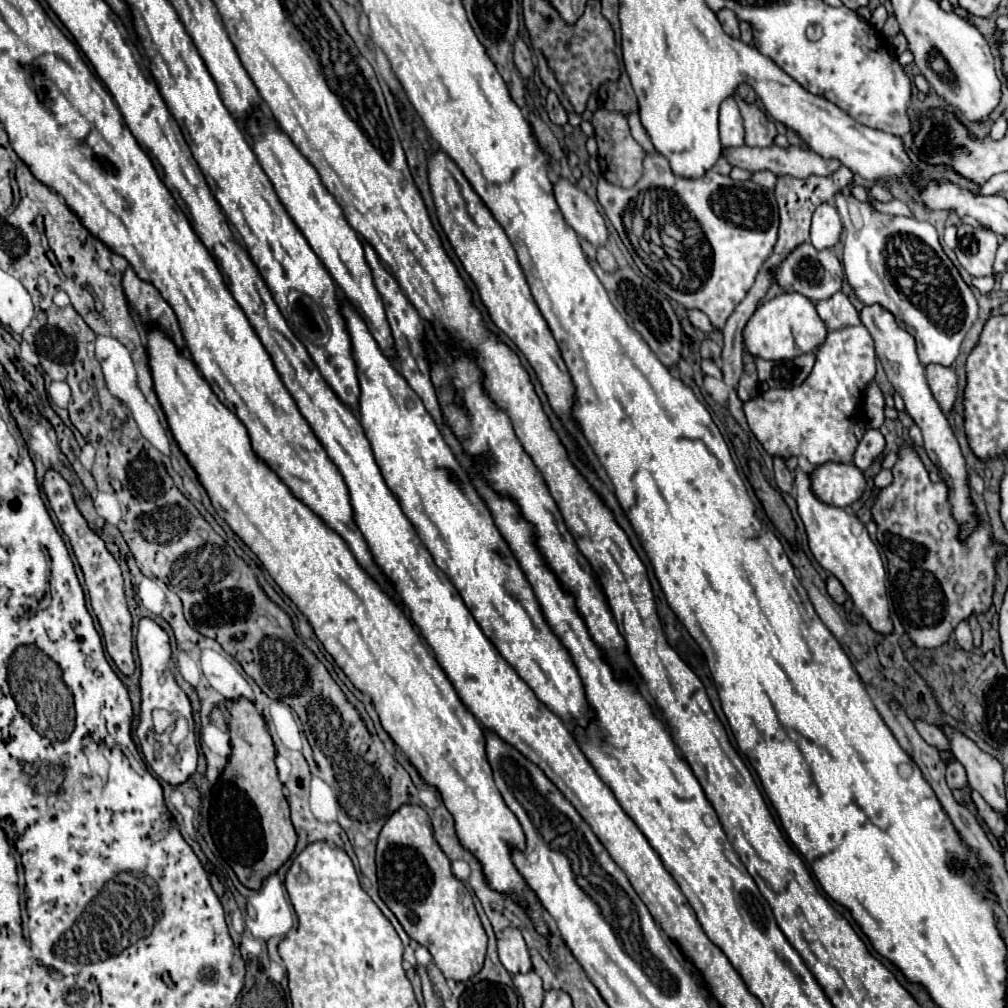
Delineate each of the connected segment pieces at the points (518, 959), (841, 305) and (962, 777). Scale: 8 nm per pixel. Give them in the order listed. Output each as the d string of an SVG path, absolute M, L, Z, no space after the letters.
M506 928L498 934L498 956L504 968L514 976L518 972L530 972L532 962L526 942L518 928Z
M836 292L832 298L816 302L818 316L826 324L828 330L838 330L842 326L854 326L860 324L860 316L846 294Z
M955 759L946 768L946 782L948 782L948 786L952 790L963 789L968 786L966 771L962 764Z

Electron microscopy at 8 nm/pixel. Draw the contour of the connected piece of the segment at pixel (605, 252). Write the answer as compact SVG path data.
M604 246L596 248L596 260L598 260L600 268L606 270L606 272L614 272L614 270L618 268L618 266L616 266L616 260L614 260L614 256L612 256L612 252L610 252L608 248L604 248Z

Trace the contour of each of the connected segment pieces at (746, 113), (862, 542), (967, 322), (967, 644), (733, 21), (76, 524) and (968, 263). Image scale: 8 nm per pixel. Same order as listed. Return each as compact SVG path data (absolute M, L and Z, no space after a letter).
M734 92L734 100L742 112L744 128L746 128L746 146L770 146L774 144L776 126L772 120L768 120L766 112L760 110L756 104L748 104L740 98L738 92Z
M796 468L794 476L796 476L794 490L796 490L798 514L804 522L808 534L808 546L816 562L842 582L854 606L868 620L872 630L876 630L878 634L892 634L894 626L890 620L890 608L886 596L886 570L876 544L870 540L866 532L866 526L854 514L820 502L810 490L810 476L806 472Z
M844 192L834 196L834 204L846 230L842 264L856 298L864 306L878 304L892 312L896 322L914 334L918 358L924 366L952 366L966 330L978 316L978 304L956 266L944 254L936 228L916 218L882 214Z
M966 620L956 626L954 636L956 636L956 642L958 642L958 646L962 650L966 650L966 652L972 650L972 634L970 634L970 628L968 628L968 622Z
M720 10L718 12L718 20L724 28L724 32L728 32L728 36L732 38L740 38L740 28L738 28L738 18L732 10Z
M48 470L44 476L44 492L48 496L48 502L64 530L64 534L70 538L74 556L84 572L84 580L88 586L88 596L90 596L90 604L94 614L98 616L100 628L102 628L102 636L104 636L104 644L106 650L110 654L110 658L114 660L114 664L118 666L118 670L126 676L130 676L134 672L134 656L132 656L132 616L128 612L126 606L126 598L124 598L124 579L118 562L112 558L112 554L106 550L104 542L100 540L100 536L96 536L84 516L78 512L70 486L68 482L56 472L56 470Z
M962 224L958 228L958 246L954 248L960 264L972 276L992 276L998 240L994 232Z

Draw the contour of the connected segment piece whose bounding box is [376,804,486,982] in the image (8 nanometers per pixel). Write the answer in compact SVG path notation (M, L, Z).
M412 804L400 806L386 820L376 850L380 898L398 918L406 934L428 948L434 956L434 964L446 978L466 982L480 972L484 964L486 932L470 892L458 878L454 878L450 860L434 840L428 820L426 810Z

